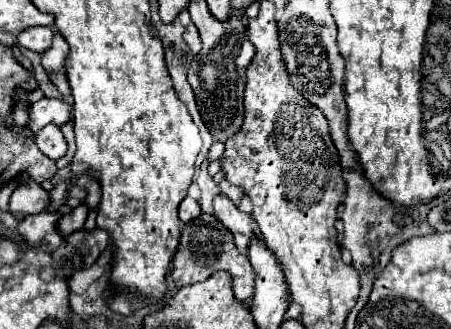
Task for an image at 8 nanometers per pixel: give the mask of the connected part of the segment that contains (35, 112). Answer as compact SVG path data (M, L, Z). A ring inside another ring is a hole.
M40 99L38 103L30 105L30 129L32 133L36 133L38 129L42 129L48 123L54 125L64 125L72 121L72 105L62 101L62 99Z

